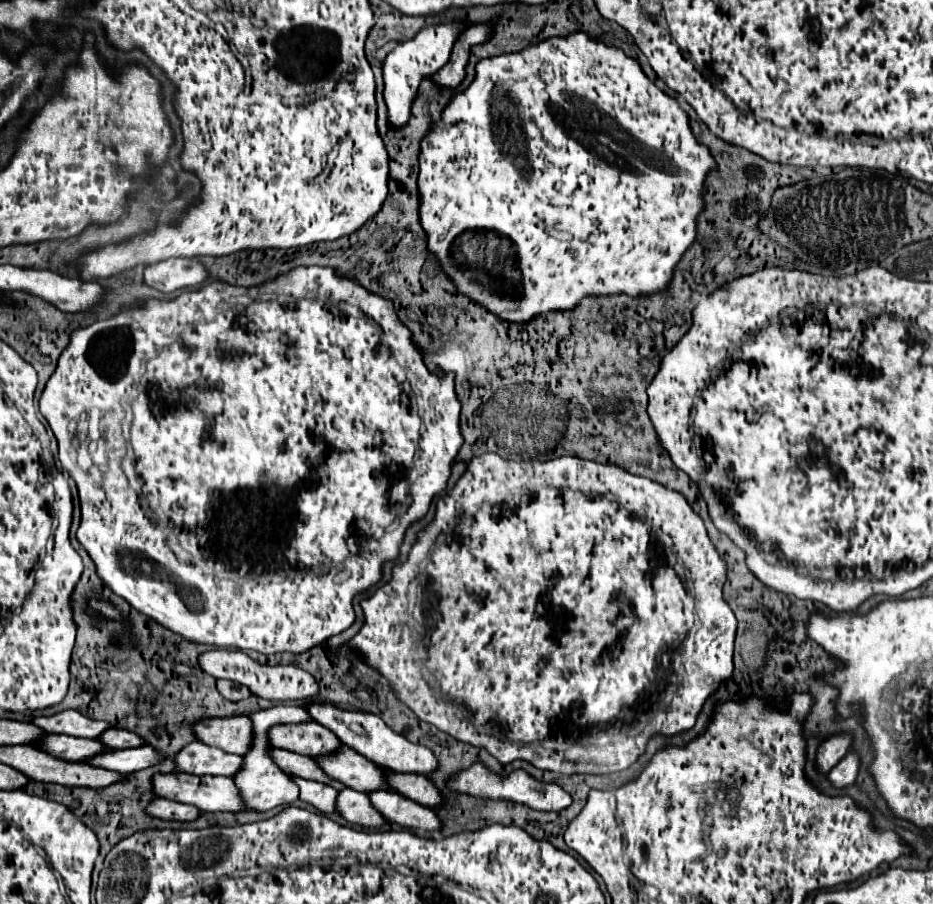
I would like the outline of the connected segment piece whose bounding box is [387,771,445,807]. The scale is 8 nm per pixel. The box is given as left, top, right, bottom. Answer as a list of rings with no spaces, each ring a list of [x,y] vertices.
[[[387,773],[389,785],[393,791],[399,791],[401,795],[409,797],[415,803],[421,803],[425,807],[441,807],[445,803],[441,791],[435,787],[435,783],[425,775],[409,775],[409,773]]]

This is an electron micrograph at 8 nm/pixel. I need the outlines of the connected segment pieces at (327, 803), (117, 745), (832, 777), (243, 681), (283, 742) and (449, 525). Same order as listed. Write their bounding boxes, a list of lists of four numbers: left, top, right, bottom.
[[297,779,339,815],[99,727,145,749],[827,753,859,789],[199,649,319,701],[273,721,343,757],[347,453,737,775]]

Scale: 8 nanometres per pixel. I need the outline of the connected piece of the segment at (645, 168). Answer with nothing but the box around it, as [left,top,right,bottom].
[419,33,713,323]

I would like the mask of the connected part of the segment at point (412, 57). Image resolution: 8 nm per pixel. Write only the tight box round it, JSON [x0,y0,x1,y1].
[383,21,469,127]

